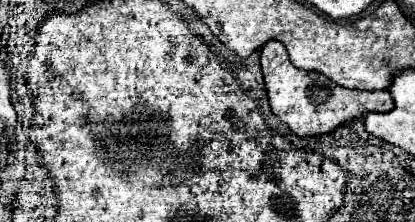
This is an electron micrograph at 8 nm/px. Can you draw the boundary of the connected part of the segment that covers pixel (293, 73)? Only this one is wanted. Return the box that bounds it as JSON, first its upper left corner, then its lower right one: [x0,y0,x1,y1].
[260,41,394,137]

